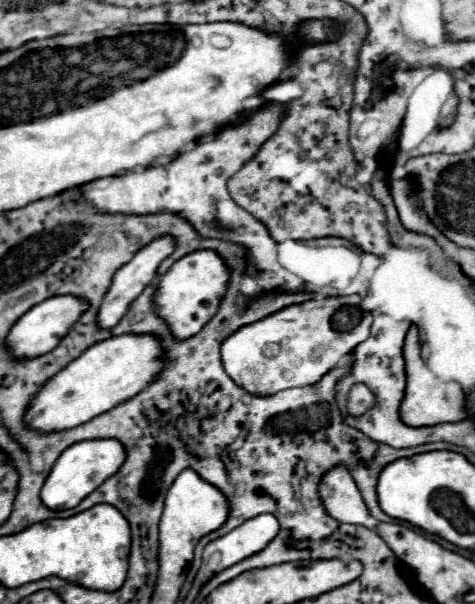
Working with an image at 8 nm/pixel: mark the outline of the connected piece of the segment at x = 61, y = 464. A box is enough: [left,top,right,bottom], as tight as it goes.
[41,439,125,509]

